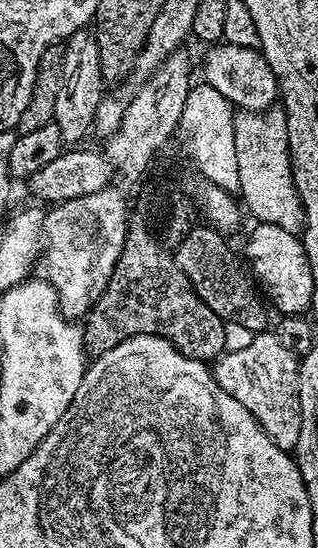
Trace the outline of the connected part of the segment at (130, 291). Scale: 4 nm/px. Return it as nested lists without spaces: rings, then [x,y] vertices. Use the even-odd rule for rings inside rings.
[[[131,218],[129,221],[128,237],[124,239],[124,249],[118,258],[114,274],[101,294],[100,301],[93,306],[82,324],[84,342],[90,342],[90,347],[87,348],[89,353],[98,350],[100,356],[100,350],[108,350],[108,346],[114,346],[114,342],[120,344],[131,336],[146,336],[146,330],[154,330],[158,322],[162,326],[166,324],[166,330],[172,334],[168,341],[182,354],[205,362],[215,361],[224,355],[225,321],[221,320],[218,314],[214,314],[214,310],[210,310],[210,306],[202,302],[202,298],[198,298],[186,274],[182,274],[178,266],[176,250],[168,250],[170,244],[162,244],[160,234],[160,229],[151,226],[146,218]]]

